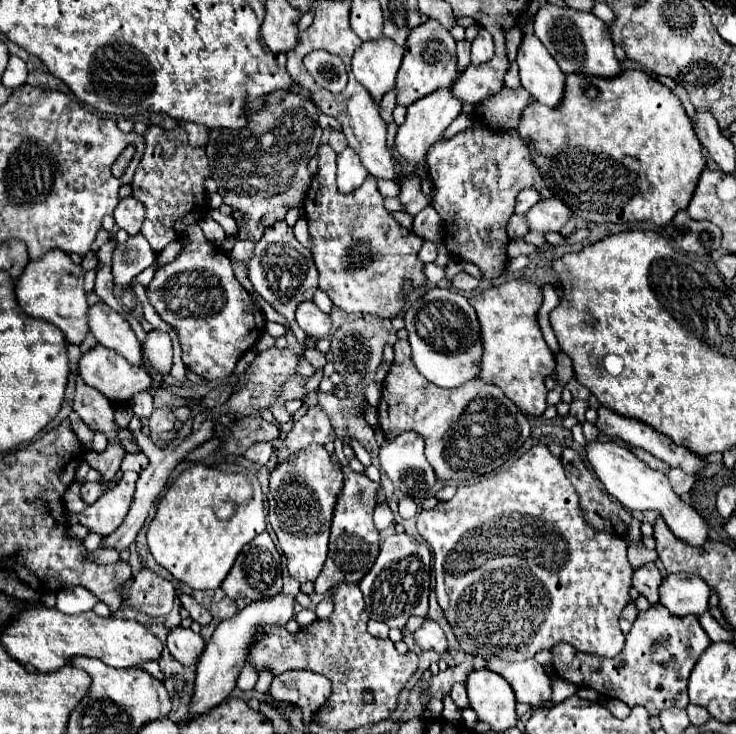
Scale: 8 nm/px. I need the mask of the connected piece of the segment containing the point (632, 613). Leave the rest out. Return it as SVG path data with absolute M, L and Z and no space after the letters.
M629 603L623 609L623 613L621 613L621 629L625 631L625 635L631 631L631 625L633 625L633 621L635 621L637 615L639 615L639 609L635 607L635 603Z

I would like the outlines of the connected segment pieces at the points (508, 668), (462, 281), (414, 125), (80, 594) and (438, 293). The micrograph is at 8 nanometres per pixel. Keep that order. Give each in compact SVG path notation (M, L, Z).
M493 657L489 659L487 669L499 673L509 681L519 703L541 707L545 701L551 699L551 677L545 673L543 665L539 665L535 659L509 663Z
M461 271L461 273L457 273L457 275L451 279L451 283L453 283L453 287L459 289L459 291L473 291L479 281L477 281L473 275Z
M437 89L435 93L429 93L427 97L421 97L415 101L415 105L407 107L405 121L399 125L399 131L395 135L395 149L401 157L405 157L411 165L419 165L427 153L427 149L439 141L441 133L451 125L451 121L461 113L461 101L453 97L451 89Z
M71 587L57 595L57 609L69 615L91 611L95 603L97 603L97 597L85 587Z
M429 289L405 311L405 329L409 331L413 365L429 383L451 389L479 377L483 355L481 329L475 309L459 291Z

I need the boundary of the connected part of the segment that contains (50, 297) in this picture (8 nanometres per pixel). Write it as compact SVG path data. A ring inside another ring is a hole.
M53 249L53 251L45 253L41 259L29 261L23 275L17 279L17 287L15 287L15 295L17 295L21 309L35 319L43 319L43 321L57 325L65 333L65 337L71 345L81 345L81 341L89 333L89 325L87 325L89 305L87 305L87 295L83 289L83 273L85 273L85 269L81 265L75 265L67 253ZM61 273L75 275L77 285L63 287L59 281Z

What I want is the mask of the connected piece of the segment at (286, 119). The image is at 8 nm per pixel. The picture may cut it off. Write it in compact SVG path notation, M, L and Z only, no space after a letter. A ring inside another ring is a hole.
M289 91L271 93L265 101L265 107L259 113L249 115L245 129L209 131L209 143L205 149L211 161L211 177L219 187L223 203L233 207L233 211L243 213L245 219L245 225L239 227L233 241L223 241L220 248L231 259L237 280L250 294L255 293L255 289L249 281L247 267L231 255L234 243L237 239L259 241L265 227L285 219L287 209L303 205L311 185L311 173L307 165L313 159L319 143L321 127L317 123L315 105L309 99Z

